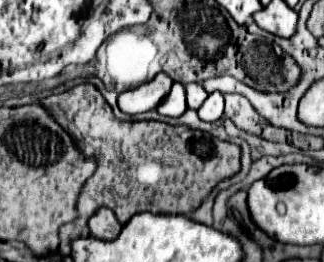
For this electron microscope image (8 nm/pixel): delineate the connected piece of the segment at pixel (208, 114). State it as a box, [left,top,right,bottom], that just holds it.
[197,91,223,123]

